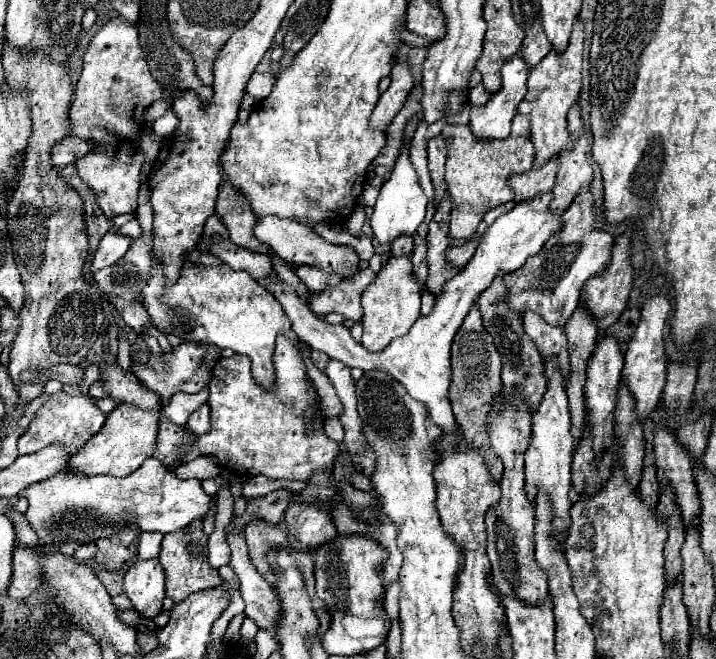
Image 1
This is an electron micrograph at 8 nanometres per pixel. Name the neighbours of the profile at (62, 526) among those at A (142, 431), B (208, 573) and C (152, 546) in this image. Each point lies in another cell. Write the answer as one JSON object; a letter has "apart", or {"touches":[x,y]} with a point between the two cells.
{"A":{"touches":[109,473]},"B":{"touches":[185,526]},"C":{"touches":[151,531]}}

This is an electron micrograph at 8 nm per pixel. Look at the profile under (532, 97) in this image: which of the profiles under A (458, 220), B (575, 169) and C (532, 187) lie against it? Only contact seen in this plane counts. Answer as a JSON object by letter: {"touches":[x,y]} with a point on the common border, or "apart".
{"A":{"touches":[531,135]},"B":{"touches":[566,148]},"C":{"touches":[545,162]}}

